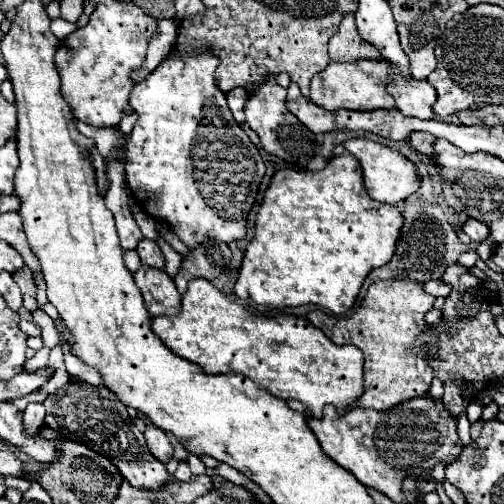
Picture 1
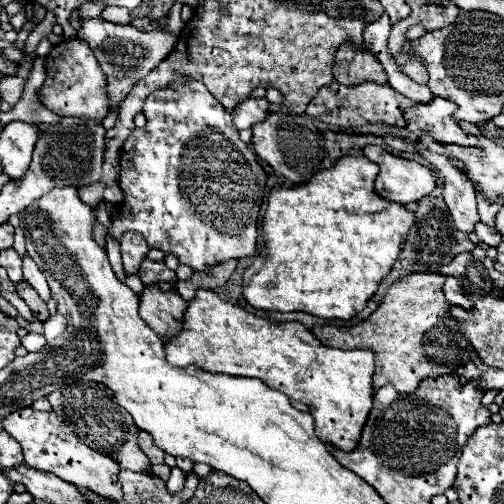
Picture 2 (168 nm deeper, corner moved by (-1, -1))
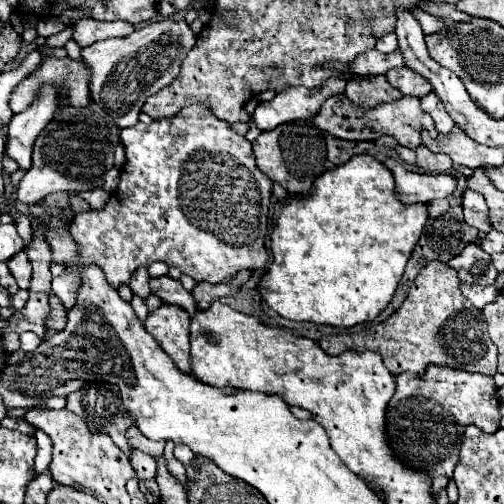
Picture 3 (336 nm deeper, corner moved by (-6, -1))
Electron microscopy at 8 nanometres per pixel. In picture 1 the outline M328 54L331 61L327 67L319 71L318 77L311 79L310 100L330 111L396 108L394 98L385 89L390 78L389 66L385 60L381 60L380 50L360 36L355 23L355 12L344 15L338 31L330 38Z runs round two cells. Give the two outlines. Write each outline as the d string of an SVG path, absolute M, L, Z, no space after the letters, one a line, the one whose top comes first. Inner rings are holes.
M355 12L344 15L338 31L330 38L328 54L331 60L381 60L382 54L372 43L362 39L357 31Z
M331 60L326 68L319 71L318 77L311 79L309 98L330 111L337 111L337 109L354 111L395 109L395 100L385 89L389 78L390 70L385 60Z

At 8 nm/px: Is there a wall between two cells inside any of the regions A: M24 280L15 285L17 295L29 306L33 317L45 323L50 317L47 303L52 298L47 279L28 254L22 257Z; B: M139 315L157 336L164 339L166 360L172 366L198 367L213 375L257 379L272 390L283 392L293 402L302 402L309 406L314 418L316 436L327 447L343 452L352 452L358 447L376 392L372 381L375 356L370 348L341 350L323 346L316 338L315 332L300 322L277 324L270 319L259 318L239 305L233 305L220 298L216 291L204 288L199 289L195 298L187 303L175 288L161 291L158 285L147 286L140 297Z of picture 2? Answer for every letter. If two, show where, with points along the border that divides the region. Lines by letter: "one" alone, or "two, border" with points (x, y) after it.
A: two, border (24, 278), (34, 290), (45, 302)
B: two, border (188, 303), (182, 317), (181, 329), (176, 335), (164, 339)

